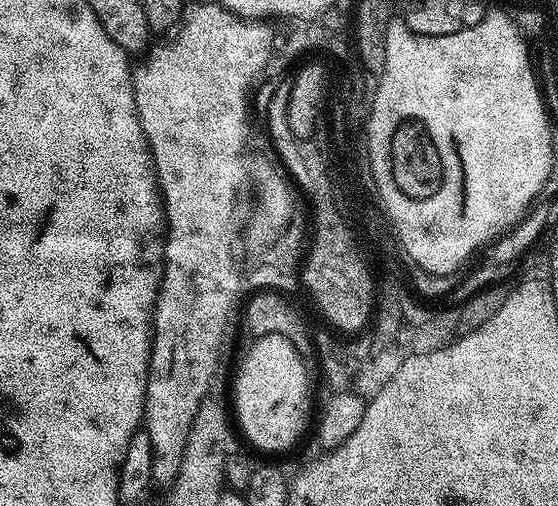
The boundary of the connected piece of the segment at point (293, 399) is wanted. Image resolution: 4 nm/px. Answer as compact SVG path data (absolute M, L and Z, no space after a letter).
M260 336L246 352L234 380L232 412L242 432L262 452L282 452L302 436L310 420L307 361L283 336Z

